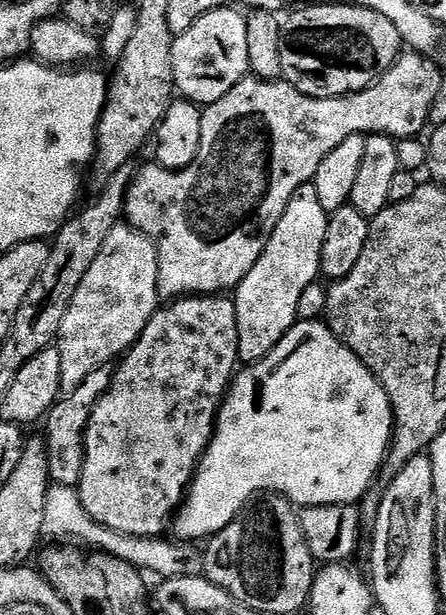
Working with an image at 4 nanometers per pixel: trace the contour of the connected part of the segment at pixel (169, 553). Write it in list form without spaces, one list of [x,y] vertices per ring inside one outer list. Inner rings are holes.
[[[49,486],[44,510],[44,535],[60,545],[69,543],[81,549],[91,549],[93,552],[132,563],[145,572],[157,571],[161,580],[204,575],[204,551],[196,548],[199,546],[195,542],[171,541],[172,543],[167,543],[167,538],[164,537],[143,539],[114,533],[114,529],[106,529],[106,525],[98,525],[98,521],[94,521],[90,513],[86,513],[80,500],[80,492],[76,487]]]

